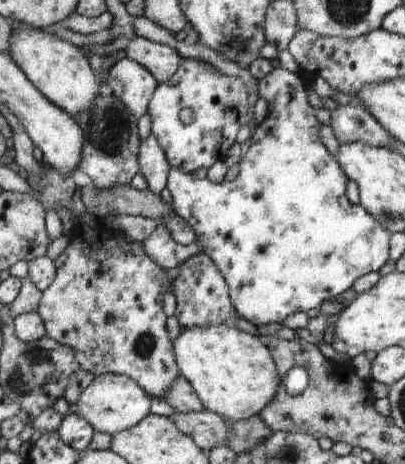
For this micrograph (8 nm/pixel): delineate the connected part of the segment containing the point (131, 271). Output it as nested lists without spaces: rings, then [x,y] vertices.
[[[73,216],[73,224],[81,226],[79,236],[69,235],[70,242],[67,248],[55,259],[56,276],[50,288],[42,293],[37,313],[42,316],[46,326],[46,337],[55,340],[58,344],[69,346],[75,352],[75,363],[82,370],[90,374],[103,375],[106,373],[114,373],[127,376],[137,382],[142,390],[150,397],[162,398],[167,394],[167,390],[179,378],[179,370],[175,364],[175,354],[173,354],[174,346],[171,346],[171,340],[167,338],[167,330],[165,330],[165,320],[167,316],[163,314],[161,308],[161,294],[169,293],[174,290],[174,280],[169,282],[167,270],[163,270],[161,266],[146,252],[143,241],[134,241],[133,239],[125,238],[121,230],[114,231],[113,226],[97,217],[89,217],[85,219],[82,216]]]

